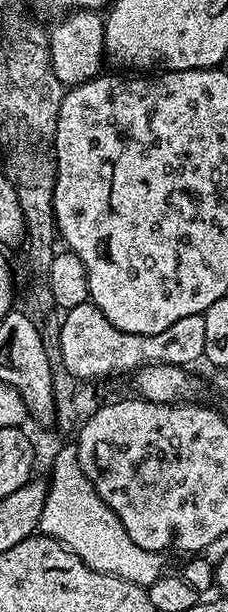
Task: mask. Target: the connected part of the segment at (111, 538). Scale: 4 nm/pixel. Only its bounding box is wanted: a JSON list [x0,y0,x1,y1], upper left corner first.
[37,445,167,588]

